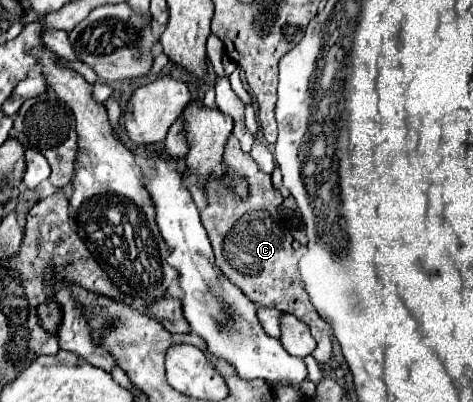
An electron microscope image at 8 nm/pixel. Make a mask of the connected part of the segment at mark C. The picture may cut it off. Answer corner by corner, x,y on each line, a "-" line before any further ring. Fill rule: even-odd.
231,135
227,141
224,162
228,173
226,178
214,179
206,184
207,207
201,211
203,227
209,235
209,241
215,251
217,267
235,283
241,287
241,291
255,303
263,307
273,307
279,311
289,311
309,327
313,327
313,337
317,341
317,347
313,351
313,357
319,363
327,363
331,359
331,327
323,323
323,319
317,315
315,307
311,305
305,289
301,287
299,277
299,253
291,247
293,235
289,229
279,227
279,215
277,207
283,203
283,197
279,191
273,189
271,175
265,175
259,171
257,163
251,159
251,155
243,153
239,147
239,141
-
232,177
244,177
247,181
247,197
239,199
232,189
234,181
-
225,223
235,225
233,231
225,231

